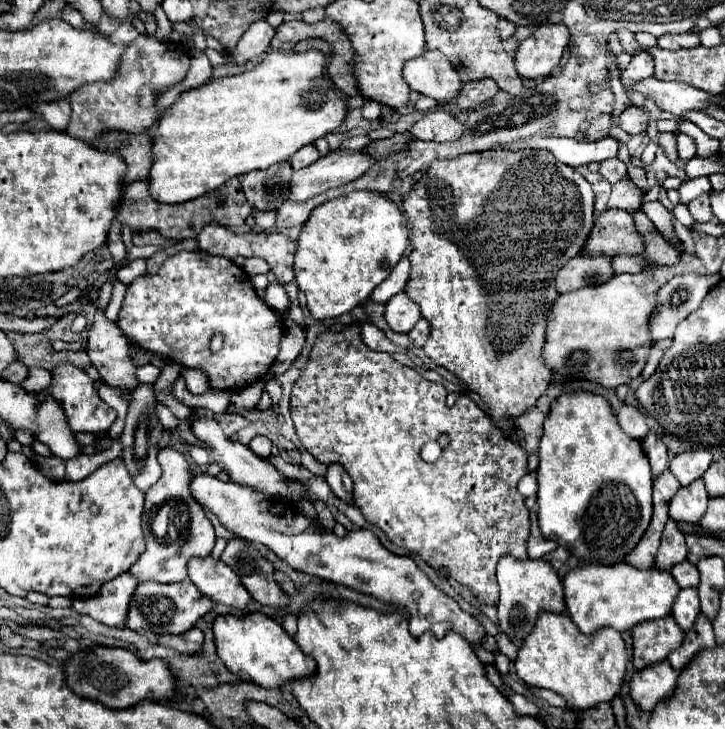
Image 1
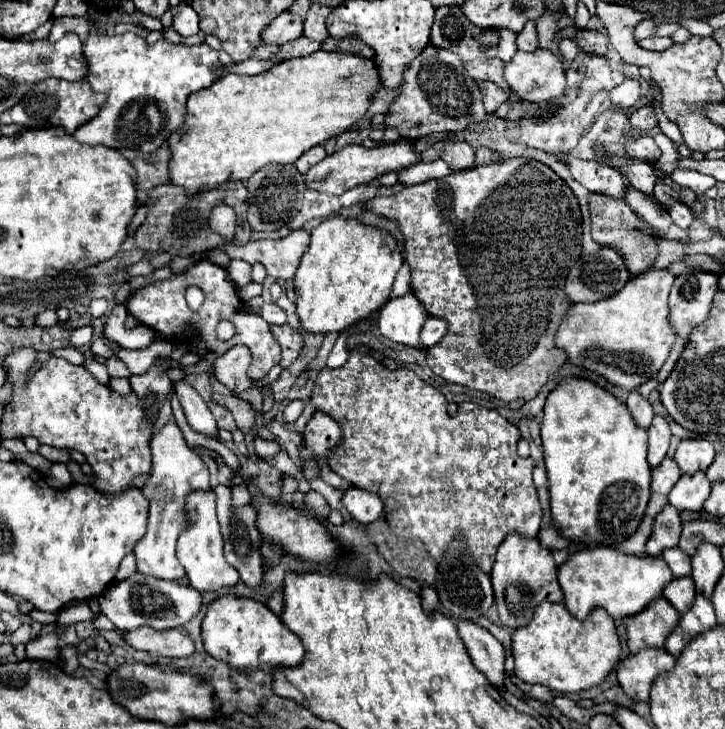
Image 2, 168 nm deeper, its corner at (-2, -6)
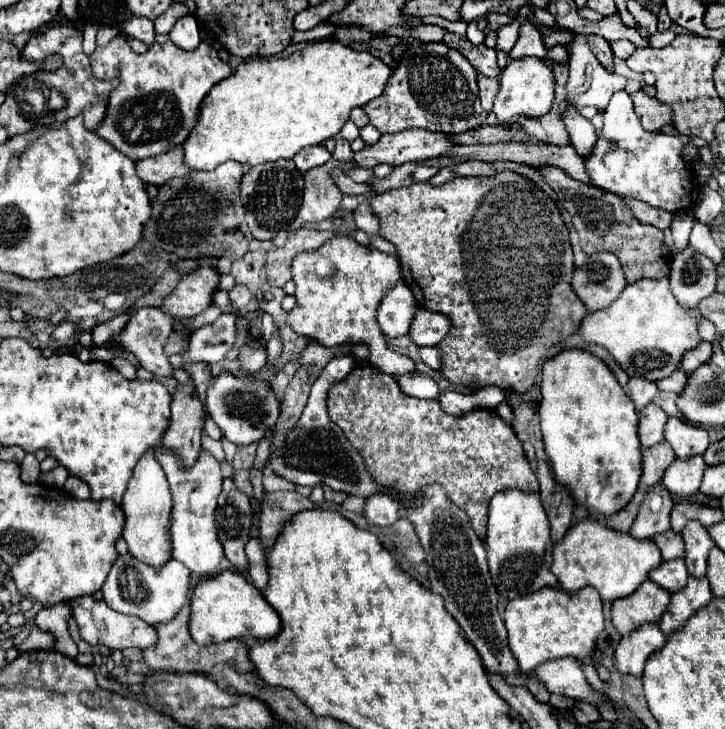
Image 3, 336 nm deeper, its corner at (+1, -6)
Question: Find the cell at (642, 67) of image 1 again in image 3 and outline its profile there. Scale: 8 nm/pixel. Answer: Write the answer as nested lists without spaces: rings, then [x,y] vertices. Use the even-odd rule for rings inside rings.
[[[625,90],[615,92],[611,96],[603,114],[603,132],[597,138],[593,154],[585,158],[591,184],[605,192],[613,192],[621,198],[635,198],[649,206],[663,208],[669,212],[679,212],[693,206],[701,186],[695,172],[683,160],[683,140],[667,132],[643,130],[633,110],[631,96]]]

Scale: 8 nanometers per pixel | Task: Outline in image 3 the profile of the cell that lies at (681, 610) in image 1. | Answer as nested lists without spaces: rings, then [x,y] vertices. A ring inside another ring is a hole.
[[[675,558],[675,560],[663,560],[663,566],[657,566],[657,570],[651,570],[649,578],[673,594],[685,586],[689,574],[683,558]]]

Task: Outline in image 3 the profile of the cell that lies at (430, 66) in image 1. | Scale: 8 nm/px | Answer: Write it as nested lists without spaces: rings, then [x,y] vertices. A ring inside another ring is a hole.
[[[421,42],[407,48],[405,58],[393,70],[385,92],[365,104],[369,122],[381,132],[401,132],[409,128],[443,130],[461,134],[485,124],[487,112],[481,108],[477,90],[477,70],[457,50],[443,42]]]

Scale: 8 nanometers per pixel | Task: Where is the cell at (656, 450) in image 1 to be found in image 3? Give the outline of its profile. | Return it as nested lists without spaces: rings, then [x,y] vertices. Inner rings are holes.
[[[649,404],[645,406],[645,410],[637,412],[639,418],[639,442],[643,448],[655,446],[657,442],[663,440],[663,428],[667,422],[667,414],[657,406],[657,404]]]

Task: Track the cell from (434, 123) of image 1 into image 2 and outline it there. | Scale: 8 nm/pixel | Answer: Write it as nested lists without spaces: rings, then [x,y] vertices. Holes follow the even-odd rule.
[[[448,140],[444,142],[442,160],[448,162],[456,170],[472,168],[474,162],[474,148],[466,140]]]

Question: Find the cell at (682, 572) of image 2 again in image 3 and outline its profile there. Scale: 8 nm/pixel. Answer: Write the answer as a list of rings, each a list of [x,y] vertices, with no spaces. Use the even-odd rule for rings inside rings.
[[[667,530],[665,534],[655,534],[653,542],[659,546],[663,560],[675,560],[685,554],[683,538],[679,534],[673,534],[673,530]]]

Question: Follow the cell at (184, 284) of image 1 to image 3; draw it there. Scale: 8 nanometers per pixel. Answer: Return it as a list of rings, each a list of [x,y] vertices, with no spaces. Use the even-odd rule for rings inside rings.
[[[195,268],[173,290],[161,310],[173,318],[179,316],[197,316],[213,302],[213,292],[217,290],[219,274],[213,268]]]

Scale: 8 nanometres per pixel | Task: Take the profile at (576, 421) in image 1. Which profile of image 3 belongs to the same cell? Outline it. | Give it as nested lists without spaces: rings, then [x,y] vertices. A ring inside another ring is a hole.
[[[579,348],[563,350],[543,364],[541,432],[557,482],[563,482],[591,514],[607,518],[625,508],[641,478],[637,412],[609,366]]]

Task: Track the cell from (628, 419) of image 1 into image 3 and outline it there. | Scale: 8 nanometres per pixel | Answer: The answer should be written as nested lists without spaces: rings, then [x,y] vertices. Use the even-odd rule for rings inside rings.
[[[629,378],[629,396],[635,402],[635,408],[641,410],[643,406],[647,406],[653,396],[657,394],[657,384],[649,382],[647,378]]]

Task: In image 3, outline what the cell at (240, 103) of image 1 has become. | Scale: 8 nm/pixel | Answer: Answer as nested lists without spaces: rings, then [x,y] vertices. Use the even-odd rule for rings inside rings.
[[[319,40],[287,58],[249,58],[229,78],[213,86],[209,98],[203,100],[199,122],[183,144],[185,164],[193,170],[213,170],[227,160],[257,166],[279,158],[293,158],[301,148],[337,136],[355,106],[365,106],[383,94],[389,76],[391,68],[377,56],[357,52],[337,40]]]

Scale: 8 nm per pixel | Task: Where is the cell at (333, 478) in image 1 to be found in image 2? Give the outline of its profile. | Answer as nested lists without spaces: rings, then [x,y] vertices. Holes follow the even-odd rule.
[[[350,486],[344,492],[342,504],[350,512],[350,516],[354,520],[358,520],[360,524],[374,522],[376,518],[380,518],[380,512],[382,512],[380,496],[372,494],[372,492],[366,492],[362,488],[356,488],[356,486]]]

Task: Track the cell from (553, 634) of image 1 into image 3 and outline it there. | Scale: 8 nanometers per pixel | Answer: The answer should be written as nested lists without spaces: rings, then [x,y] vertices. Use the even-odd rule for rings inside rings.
[[[585,586],[585,590],[579,590],[577,594],[565,594],[565,590],[559,588],[541,588],[533,594],[509,600],[503,620],[509,630],[509,648],[515,654],[521,672],[529,672],[551,658],[573,656],[581,662],[589,686],[597,692],[605,692],[605,684],[599,680],[591,660],[597,636],[605,628],[601,598],[597,590]]]

